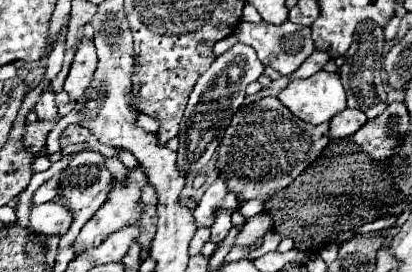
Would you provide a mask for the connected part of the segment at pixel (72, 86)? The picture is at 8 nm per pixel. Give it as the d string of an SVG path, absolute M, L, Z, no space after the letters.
M82 37L78 49L76 49L76 55L74 55L74 61L70 65L70 73L66 77L66 83L64 83L64 91L76 101L84 95L84 91L88 89L90 81L92 81L92 75L94 75L94 69L96 69L96 49L94 49L94 43L86 37Z

